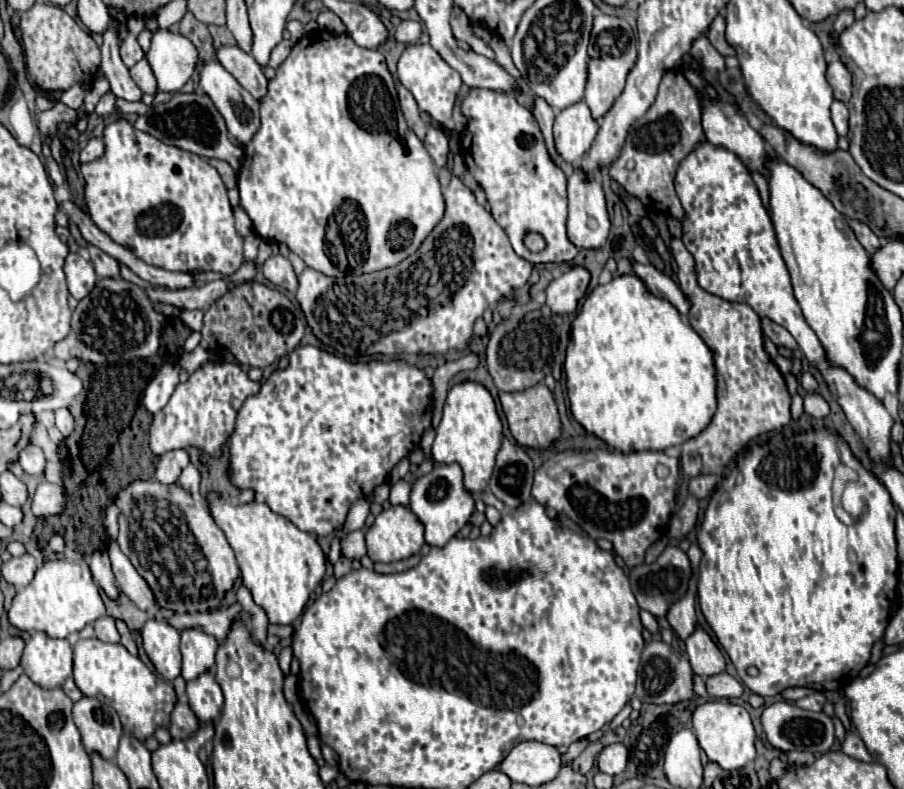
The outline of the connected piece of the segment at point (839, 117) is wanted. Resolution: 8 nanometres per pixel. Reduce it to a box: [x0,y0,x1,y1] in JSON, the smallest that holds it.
[832,101,848,137]

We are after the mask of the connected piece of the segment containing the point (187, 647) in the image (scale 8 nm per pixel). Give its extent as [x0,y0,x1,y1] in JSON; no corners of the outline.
[180,629,218,681]

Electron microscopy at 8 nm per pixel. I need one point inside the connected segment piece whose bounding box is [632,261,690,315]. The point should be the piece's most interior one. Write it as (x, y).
(657, 283)

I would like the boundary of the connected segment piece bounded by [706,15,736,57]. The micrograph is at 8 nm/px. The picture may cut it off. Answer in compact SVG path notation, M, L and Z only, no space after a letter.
M718 15L718 17L712 21L712 25L710 25L706 37L710 39L710 43L712 43L724 57L730 57L730 55L736 55L736 51L726 43L726 39L724 39L724 29L726 29L726 21L724 21L722 15Z

